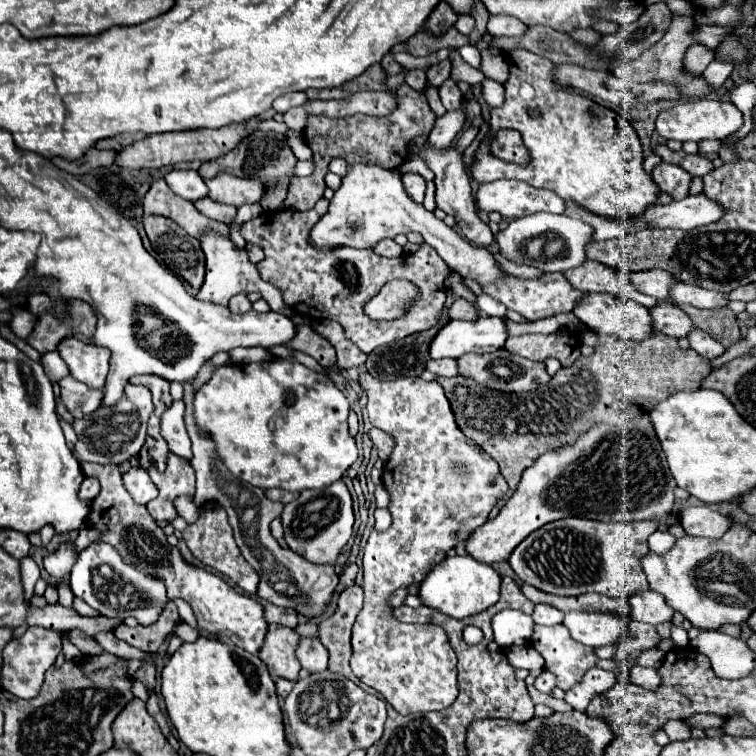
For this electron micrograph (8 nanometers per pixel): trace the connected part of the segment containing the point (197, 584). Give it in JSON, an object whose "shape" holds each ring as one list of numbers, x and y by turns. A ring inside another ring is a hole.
{"shape":[[80,462,80,466,86,476,92,476,100,482,100,492,90,504,86,526,100,532,100,540,112,544,118,550,118,554,122,554,124,562,130,562,130,566,142,570,144,574,154,574,154,578,162,578,162,582,166,584,168,598,186,600,192,606,198,626,202,630,226,638,232,644,256,654,264,642,268,628,260,600,236,592,220,576,186,562,180,554,180,548,168,544,164,530,158,528,156,520,148,514,146,506,138,506,130,498,122,484,118,466,102,466,90,462]]}

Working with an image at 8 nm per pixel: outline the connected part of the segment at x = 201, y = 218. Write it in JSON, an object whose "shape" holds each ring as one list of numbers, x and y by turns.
{"shape":[[164,178,152,182,152,186,142,202,142,208,144,208,144,214,158,214,158,216,172,218,178,226,182,226,194,238,202,238,206,234,206,230,216,230,216,234,230,238,228,224,210,220,204,214,200,214,192,202,176,196,168,188]]}

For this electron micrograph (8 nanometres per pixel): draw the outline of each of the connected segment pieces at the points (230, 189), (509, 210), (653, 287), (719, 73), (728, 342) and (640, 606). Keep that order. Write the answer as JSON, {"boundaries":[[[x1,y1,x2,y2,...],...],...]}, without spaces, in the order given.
{"boundaries":[[[222,174,218,178,210,178,210,180,206,180,206,184,210,188,208,196,214,202,230,204,236,208,240,208,242,204,258,202,264,192,264,186,260,182,244,180,244,178,236,178,236,176,228,176,228,174]],[[494,180,480,184,476,204,484,212,500,212,504,218,522,218,536,212,564,214,564,200,560,196,520,180]],[[642,270,634,274,626,274,626,276,638,292,652,296,656,300,668,298,668,288,674,282,672,274,666,270]],[[714,60,708,64,702,76,712,86,712,90,718,90,724,84,724,80,730,76,730,72,732,72,732,64,720,64,718,60]],[[680,306,680,308,692,318,692,322,698,328,708,332,714,340,722,342,726,348,742,340,736,314,730,308,718,308,718,310,698,310,692,306]],[[644,590,642,594,632,594,628,598,630,608,632,608,632,620,636,622,646,622,646,624,660,624,666,620,672,620,674,610,666,604,666,600,654,592,654,590]]]}

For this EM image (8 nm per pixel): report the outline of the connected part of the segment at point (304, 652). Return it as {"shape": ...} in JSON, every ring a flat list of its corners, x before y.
{"shape":[[302,636,296,646,296,658,310,674,324,672,328,668,328,650,320,636]]}

